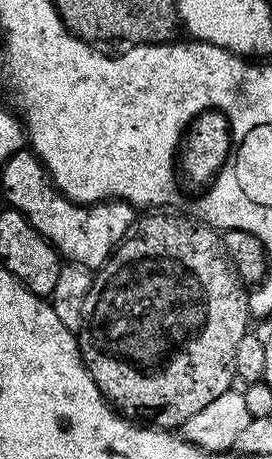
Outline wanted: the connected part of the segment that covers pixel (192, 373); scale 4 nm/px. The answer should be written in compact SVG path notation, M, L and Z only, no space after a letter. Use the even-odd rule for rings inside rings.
M154 210L143 216L146 217L143 220L141 217L135 223L130 235L110 253L106 263L94 272L92 290L88 290L88 298L84 298L84 322L76 334L78 349L88 374L92 374L92 382L96 382L96 386L102 391L103 398L110 403L110 407L118 415L125 416L127 420L143 426L159 430L178 430L196 414L200 414L200 410L204 410L208 402L230 391L230 383L235 376L236 345L239 344L240 338L248 335L252 317L246 301L246 289L242 287L238 273L234 271L230 257L226 255L223 237L215 229L194 218L189 220L186 216L173 216L170 210Z

